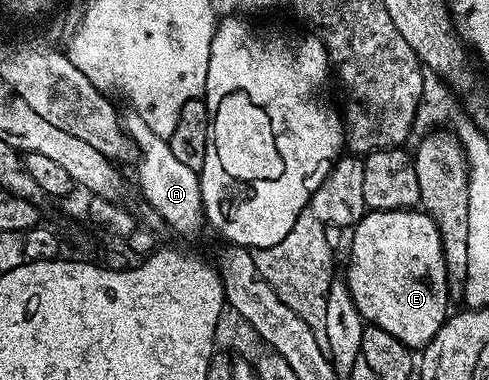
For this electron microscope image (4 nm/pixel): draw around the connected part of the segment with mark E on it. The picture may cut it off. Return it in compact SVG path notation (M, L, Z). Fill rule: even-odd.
M421 208L371 210L358 221L351 234L354 235L350 238L350 267L344 274L344 281L352 292L352 300L356 300L356 308L363 323L384 328L384 332L392 332L392 336L396 336L400 344L411 348L425 348L446 322L446 306L450 302L444 252L436 224Z

